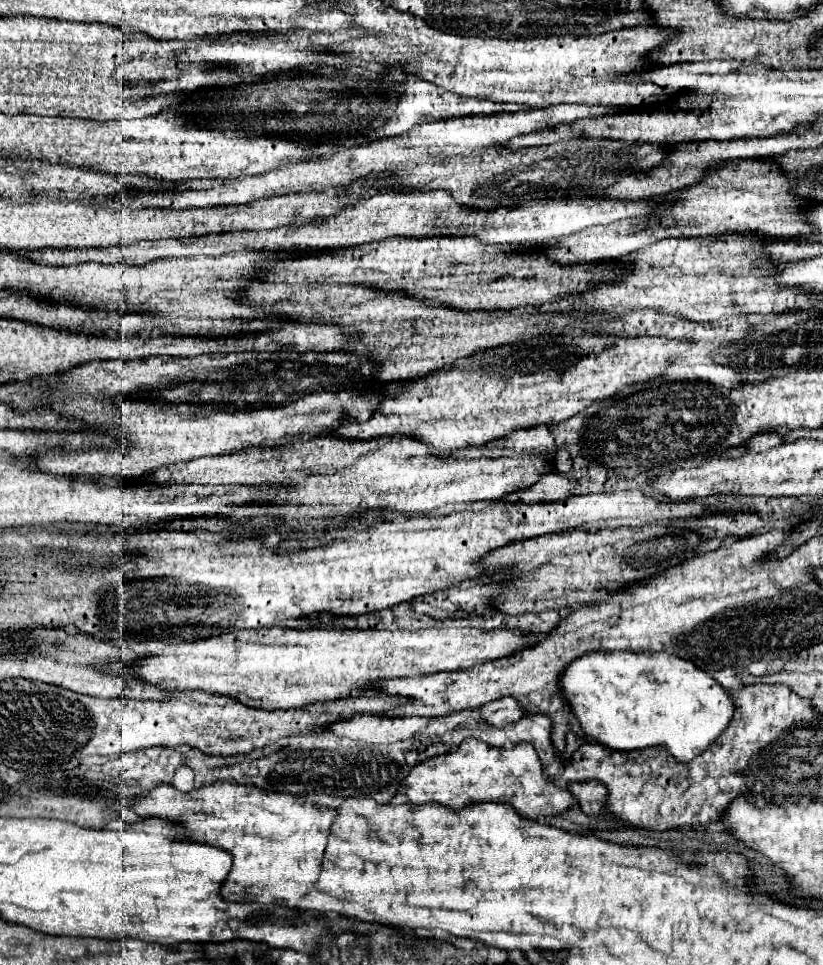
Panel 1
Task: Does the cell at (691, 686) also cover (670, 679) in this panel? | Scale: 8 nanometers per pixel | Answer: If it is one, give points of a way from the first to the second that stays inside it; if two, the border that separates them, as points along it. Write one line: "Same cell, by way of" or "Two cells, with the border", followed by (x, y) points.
Same cell, by way of (687, 681)

